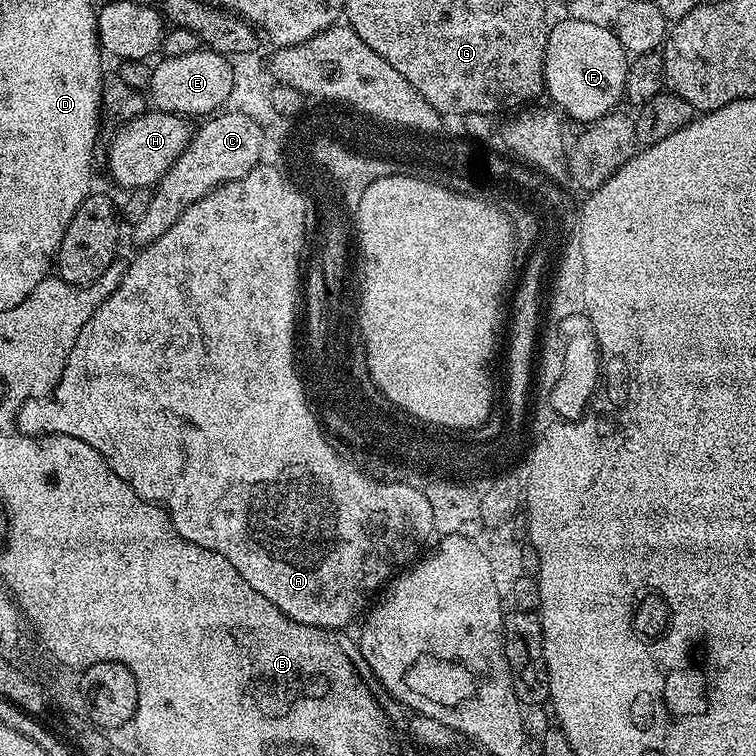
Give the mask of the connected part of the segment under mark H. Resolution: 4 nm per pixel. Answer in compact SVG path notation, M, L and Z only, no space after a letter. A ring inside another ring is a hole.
M146 110L141 116L126 121L115 129L116 137L108 148L108 172L116 184L121 184L124 190L133 188L151 189L170 170L170 166L180 157L182 150L192 140L193 129L188 128L189 121L183 116L175 116L169 112Z

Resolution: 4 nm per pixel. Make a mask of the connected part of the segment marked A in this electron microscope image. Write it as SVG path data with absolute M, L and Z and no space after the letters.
M264 167L251 168L242 178L231 180L228 184L223 184L210 194L206 194L198 202L194 202L194 206L187 208L182 214L182 218L178 218L178 222L174 222L174 226L170 226L170 230L166 230L166 234L162 234L162 238L158 238L158 242L143 245L137 251L140 253L128 260L128 269L124 271L122 282L114 290L114 294L110 294L110 298L106 298L106 302L102 302L102 306L98 306L98 310L94 310L90 322L86 322L86 326L82 326L82 334L78 334L78 338L74 342L74 350L70 350L70 358L66 358L65 370L59 383L56 384L55 394L62 403L68 404L68 408L88 412L88 420L112 435L112 440L116 440L117 451L111 466L118 474L118 478L122 478L128 483L149 504L159 504L172 519L174 530L178 530L178 534L182 534L182 538L186 538L186 542L194 542L194 546L206 546L206 550L214 550L214 554L222 554L222 558L226 558L226 562L230 562L230 566L234 566L234 570L238 570L238 574L242 574L242 578L246 582L250 582L250 586L254 586L254 590L258 590L258 594L262 594L262 598L266 598L266 602L274 602L274 606L278 606L278 610L282 610L282 614L294 618L294 622L333 630L332 628L344 628L348 623L353 623L356 618L355 608L360 607L360 604L364 602L364 596L368 596L369 591L380 584L380 580L384 580L384 577L388 576L392 568L395 568L396 564L400 562L402 536L414 536L414 520L432 520L432 512L428 512L428 504L424 504L424 496L416 496L416 492L412 492L412 488L376 488L376 484L368 484L368 480L364 480L364 476L356 476L356 472L352 472L352 468L344 468L344 464L340 464L340 460L336 460L332 449L328 448L324 440L321 439L316 424L313 424L312 405L307 396L300 394L305 385L302 383L302 376L298 368L296 372L296 360L292 357L292 339L296 336L296 302L298 306L298 301L302 296L300 251L304 248L304 223L308 220L308 214L310 218L310 208L306 203L306 197L284 172L282 174L276 168Z

